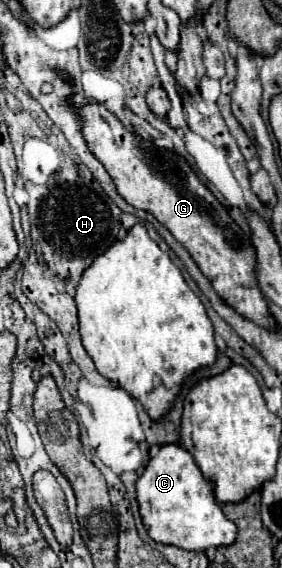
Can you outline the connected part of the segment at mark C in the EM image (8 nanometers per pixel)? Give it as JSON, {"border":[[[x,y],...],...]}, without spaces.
{"border":[[[164,445],[160,447],[160,453],[148,461],[142,477],[136,483],[136,499],[140,505],[142,523],[156,543],[174,545],[184,551],[206,551],[210,547],[232,545],[236,539],[236,525],[224,517],[220,505],[214,499],[212,485],[202,477],[192,455],[180,445]]]}

